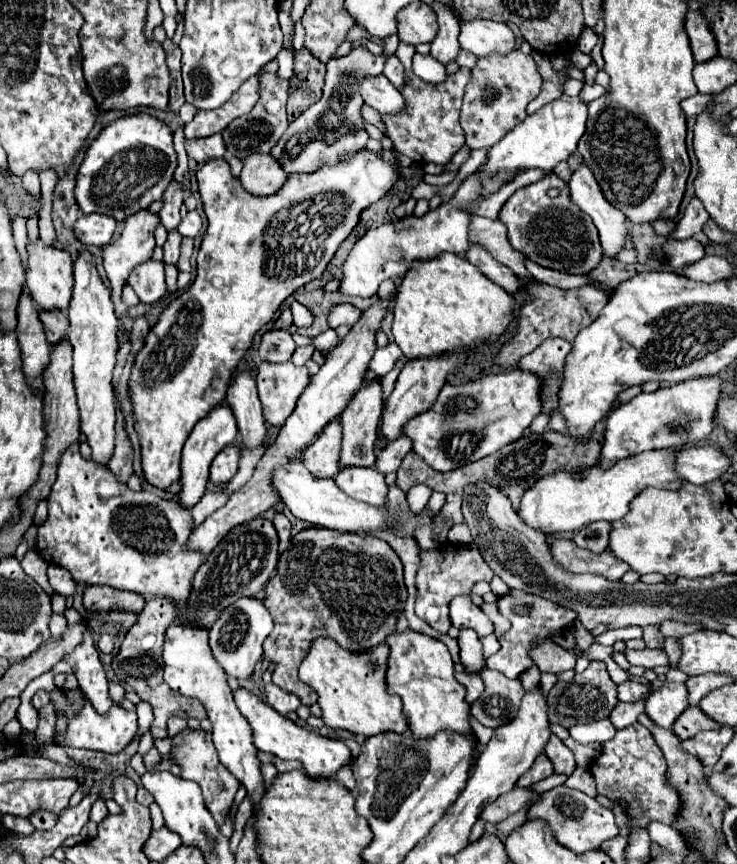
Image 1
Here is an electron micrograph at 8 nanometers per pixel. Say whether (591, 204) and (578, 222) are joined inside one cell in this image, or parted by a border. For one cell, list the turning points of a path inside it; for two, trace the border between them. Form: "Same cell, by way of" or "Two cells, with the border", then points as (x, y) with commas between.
Two cells, with the border (568, 185), (573, 203), (578, 205), (583, 213), (587, 213), (591, 217), (595, 227), (598, 229), (604, 258)

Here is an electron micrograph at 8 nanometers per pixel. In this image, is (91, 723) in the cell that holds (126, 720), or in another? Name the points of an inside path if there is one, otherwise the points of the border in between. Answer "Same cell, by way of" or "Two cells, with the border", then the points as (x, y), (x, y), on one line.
Same cell, by way of (106, 723)

